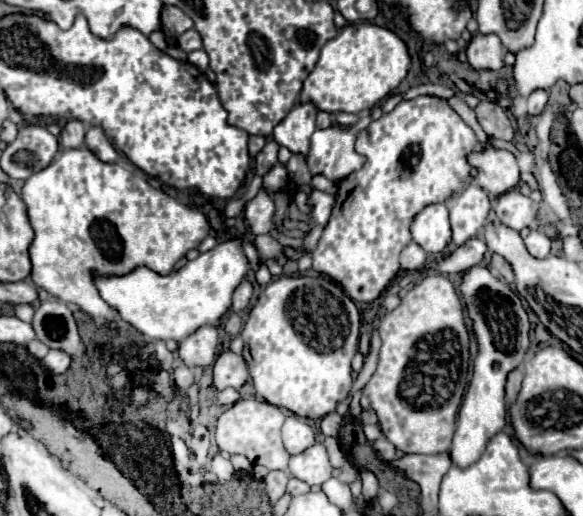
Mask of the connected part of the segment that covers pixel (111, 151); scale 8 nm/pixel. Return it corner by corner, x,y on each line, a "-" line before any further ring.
88,128
86,132
86,146
92,154
96,154
98,160
102,162
108,162
108,164
114,164
118,160
118,152
116,148
110,144
110,140
106,138
106,134
102,132
102,128

